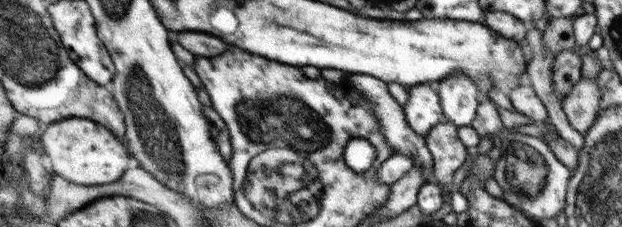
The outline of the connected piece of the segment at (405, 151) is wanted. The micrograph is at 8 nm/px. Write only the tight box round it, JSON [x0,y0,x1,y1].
[347,73,435,182]

